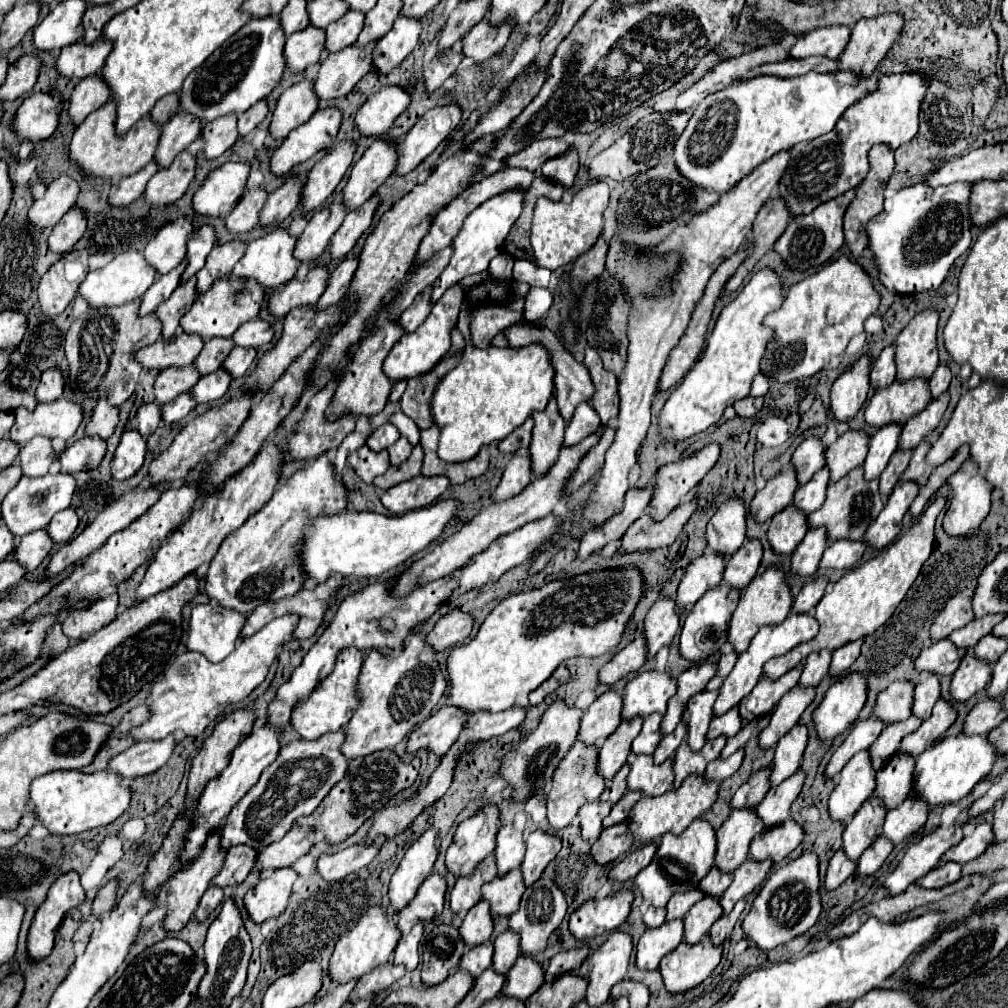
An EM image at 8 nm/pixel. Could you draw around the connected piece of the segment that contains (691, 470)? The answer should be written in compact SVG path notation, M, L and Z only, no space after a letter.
M706 444L702 450L694 452L688 458L678 460L676 464L666 464L660 468L654 496L652 496L652 510L650 514L654 520L662 520L666 514L670 514L676 506L680 506L700 484L700 480L706 476L706 472L716 464L720 456L718 444Z

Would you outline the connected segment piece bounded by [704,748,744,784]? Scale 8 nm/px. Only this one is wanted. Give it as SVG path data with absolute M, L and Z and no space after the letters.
M742 748L736 750L736 752L734 752L730 758L726 758L726 760L716 758L714 762L708 764L704 776L708 778L708 782L718 782L718 784L720 784L720 782L724 782L726 778L730 778L730 776L740 768L742 758L744 758L744 750L742 750Z

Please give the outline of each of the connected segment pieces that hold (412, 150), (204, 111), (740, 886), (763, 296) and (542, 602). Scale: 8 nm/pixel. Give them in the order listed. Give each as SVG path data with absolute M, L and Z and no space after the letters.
M446 104L428 110L410 132L398 142L398 164L394 174L404 176L412 172L426 156L430 156L442 140L446 140L460 122L460 108Z
M252 18L240 32L236 32L202 68L196 68L182 86L180 110L196 116L202 122L212 122L226 114L244 114L250 106L264 100L284 74L284 48L286 36L278 18Z
M748 860L746 864L742 864L742 868L738 868L738 872L734 872L732 884L728 886L728 890L720 898L720 906L722 906L724 914L730 914L734 904L740 898L746 898L748 894L752 894L766 880L770 868L772 868L770 860L766 860L766 862Z
M764 268L744 284L740 294L730 304L724 306L706 342L704 354L688 370L682 384L670 394L660 412L660 430L664 426L672 426L672 436L668 438L670 442L680 442L706 430L722 418L726 406L750 394L752 380L760 372L760 360L764 358L768 342L774 338L774 330L762 322L770 312L782 306L784 296L786 288L782 286L782 276L772 268Z
M638 566L596 568L592 572L578 574L572 578L552 580L542 588L536 588L532 592L520 592L498 602L498 606L480 626L476 638L468 644L456 646L450 652L450 704L462 706L468 712L478 712L482 708L490 712L500 712L514 706L518 700L526 698L532 690L536 690L542 682L546 682L562 662L576 656L602 656L614 652L636 606L644 596L644 588L644 574Z

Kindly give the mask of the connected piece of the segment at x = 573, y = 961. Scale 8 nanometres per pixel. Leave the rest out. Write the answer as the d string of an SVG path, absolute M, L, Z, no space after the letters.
M578 948L578 950L568 950L568 952L560 952L556 954L550 964L548 964L548 970L544 974L544 980L546 982L554 982L556 978L560 978L562 974L568 974L568 972L574 972L580 968L580 964L586 960L586 956L590 954L590 948Z

